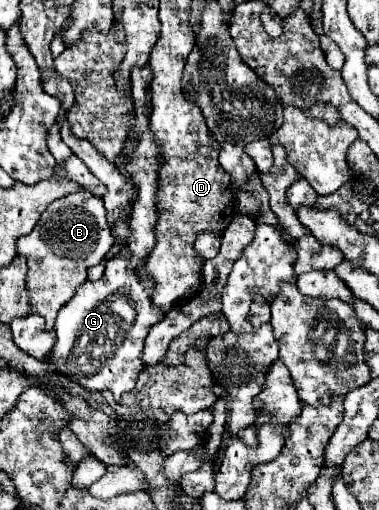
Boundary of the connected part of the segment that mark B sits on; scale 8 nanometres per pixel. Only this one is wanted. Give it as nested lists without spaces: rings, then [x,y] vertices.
[[[86,190],[68,194],[68,196],[52,202],[42,212],[42,218],[38,220],[36,228],[30,234],[26,234],[26,236],[22,236],[18,240],[18,254],[28,258],[28,278],[26,278],[26,284],[28,284],[30,306],[34,308],[34,312],[38,312],[40,316],[46,318],[46,328],[54,326],[54,318],[56,318],[58,310],[66,302],[70,302],[70,298],[74,296],[76,288],[86,282],[88,266],[100,264],[104,254],[112,248],[112,244],[114,244],[114,236],[110,232],[110,226],[106,224],[106,210],[104,210],[102,198],[92,194],[92,192],[86,192]]]

